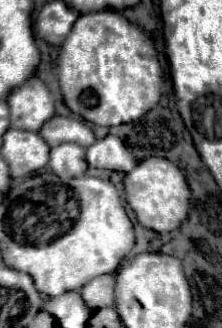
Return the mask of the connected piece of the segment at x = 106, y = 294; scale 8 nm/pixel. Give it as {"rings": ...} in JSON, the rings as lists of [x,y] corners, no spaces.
{"rings":[[[99,275],[81,289],[81,297],[91,311],[97,311],[101,307],[111,307],[115,303],[113,289],[115,289],[115,275]]]}

